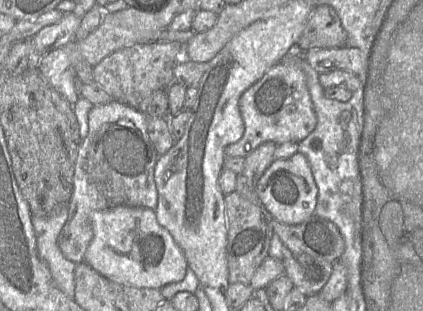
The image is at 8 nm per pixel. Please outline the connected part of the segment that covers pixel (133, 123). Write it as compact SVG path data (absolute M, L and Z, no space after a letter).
M113 100L93 106L88 114L88 127L74 164L68 217L58 237L62 254L75 264L85 262L85 252L93 238L92 212L121 205L155 210L158 203L154 169L160 155L148 135L148 116Z

